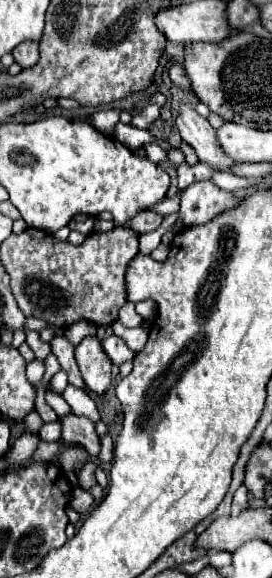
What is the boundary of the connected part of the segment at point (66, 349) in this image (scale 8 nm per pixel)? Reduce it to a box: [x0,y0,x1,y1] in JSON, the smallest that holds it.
[50,337,86,389]

